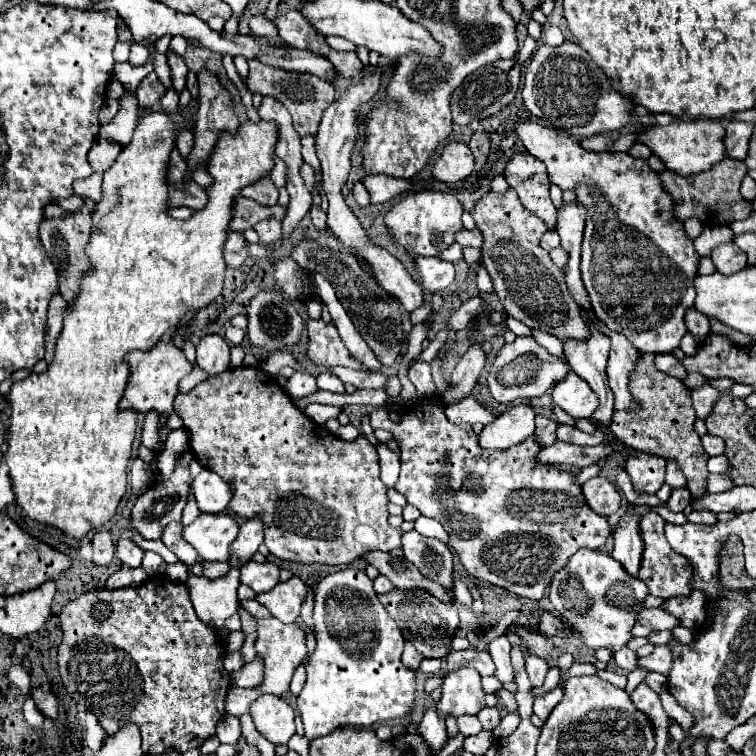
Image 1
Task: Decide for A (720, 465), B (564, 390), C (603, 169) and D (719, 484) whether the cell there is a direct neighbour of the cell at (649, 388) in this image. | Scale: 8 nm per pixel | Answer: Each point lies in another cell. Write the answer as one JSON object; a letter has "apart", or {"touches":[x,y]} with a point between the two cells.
{"A":{"touches":[706,465]},"B":"apart","C":{"touches":[647,352]},"D":{"touches":[705,483]}}

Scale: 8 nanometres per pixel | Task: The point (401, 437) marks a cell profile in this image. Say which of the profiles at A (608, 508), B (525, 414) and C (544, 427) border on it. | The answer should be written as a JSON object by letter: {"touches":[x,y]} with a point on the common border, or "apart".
{"A":{"touches":[589,506]},"B":{"touches":[500,448]},"C":{"touches":[535,442]}}

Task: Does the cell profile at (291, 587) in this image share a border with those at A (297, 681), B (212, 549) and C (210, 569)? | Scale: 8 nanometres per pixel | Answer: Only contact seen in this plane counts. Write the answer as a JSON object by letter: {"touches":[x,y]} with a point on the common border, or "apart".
{"A":"apart","B":"apart","C":"apart"}

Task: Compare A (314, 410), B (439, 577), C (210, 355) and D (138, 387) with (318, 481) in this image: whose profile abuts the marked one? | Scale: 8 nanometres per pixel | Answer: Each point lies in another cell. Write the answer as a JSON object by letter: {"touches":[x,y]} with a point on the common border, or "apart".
{"A":{"touches":[310,419]},"B":{"touches":[401,540]},"C":{"touches":[221,372]},"D":{"touches":[173,402]}}

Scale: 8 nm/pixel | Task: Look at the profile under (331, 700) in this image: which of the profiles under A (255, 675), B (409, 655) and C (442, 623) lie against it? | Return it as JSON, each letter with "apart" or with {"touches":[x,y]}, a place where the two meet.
{"A":"apart","B":{"touches":[401,658]},"C":{"touches":[391,618]}}

